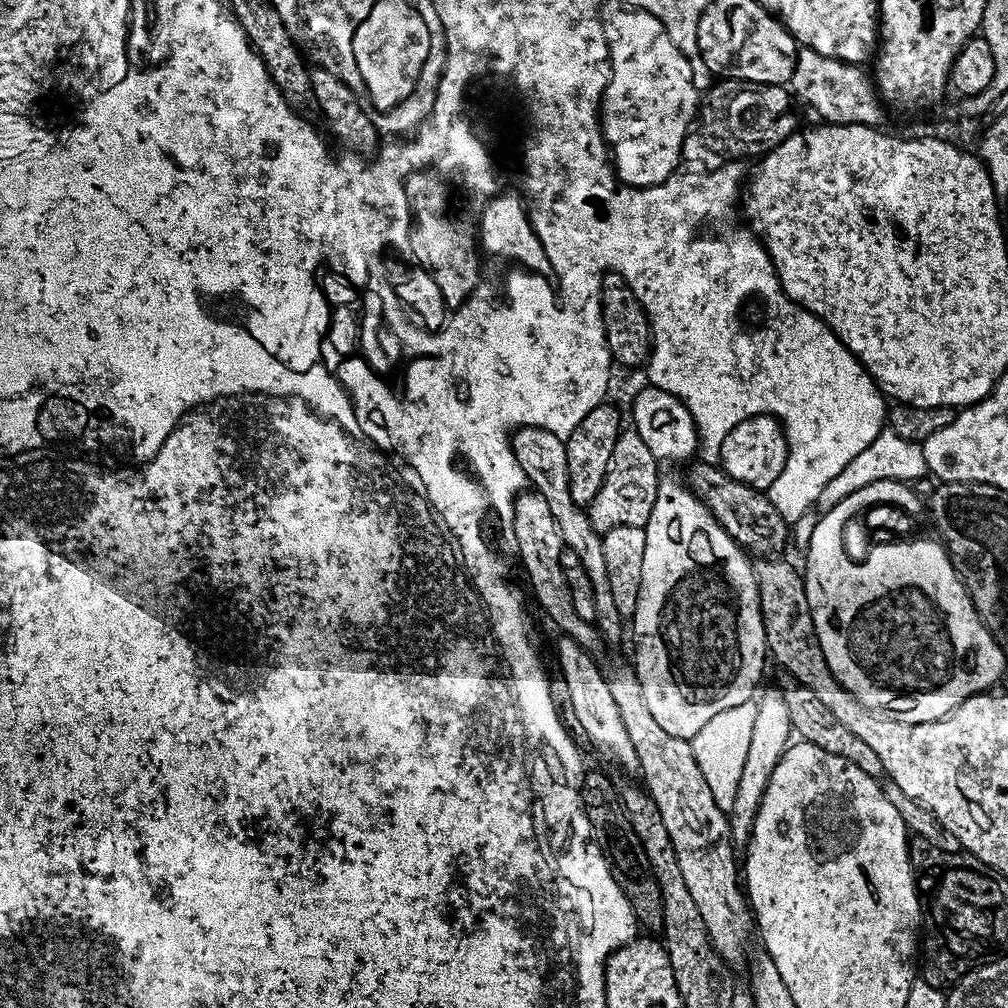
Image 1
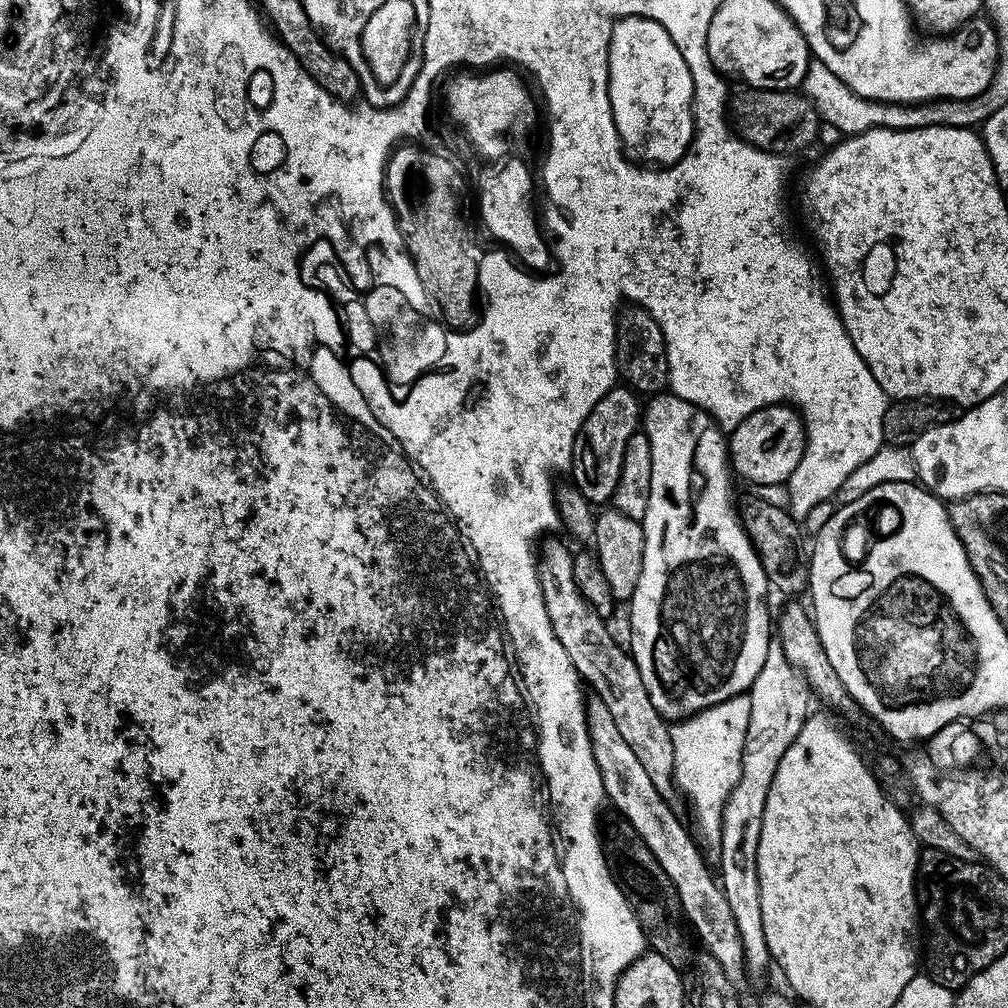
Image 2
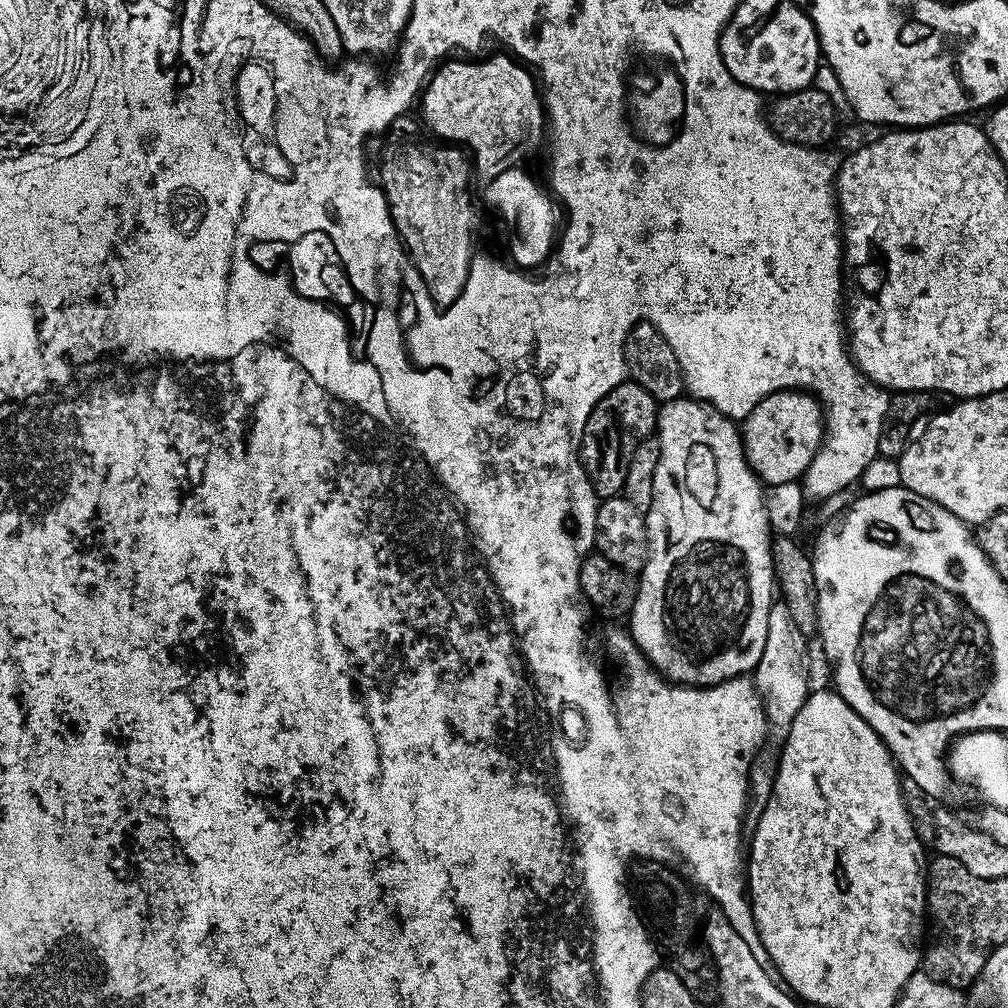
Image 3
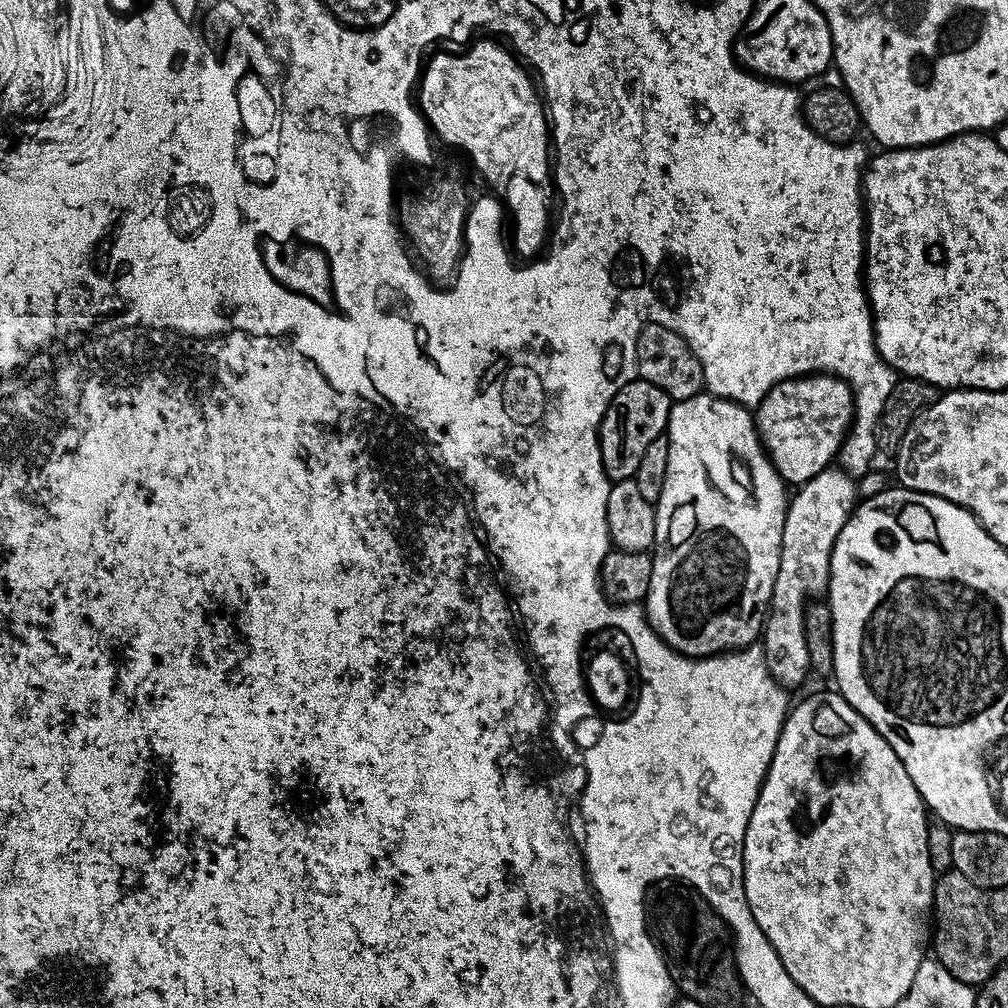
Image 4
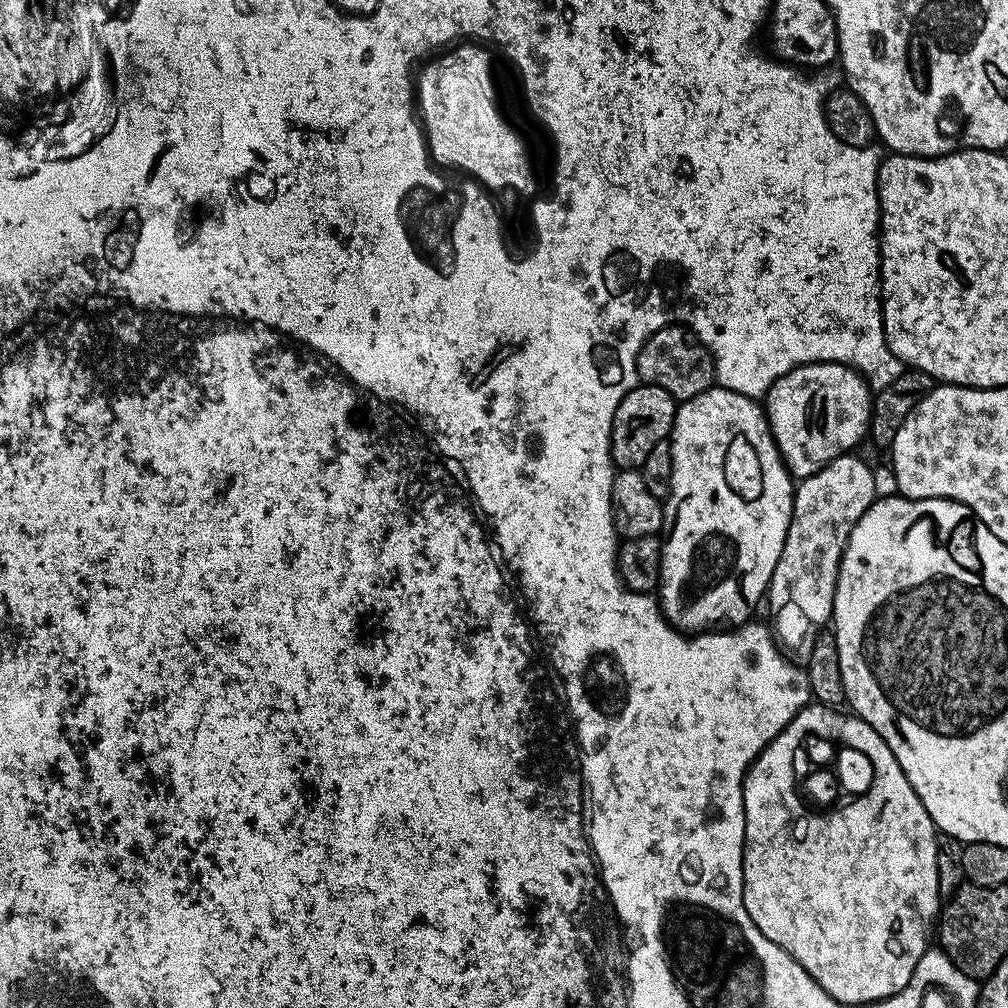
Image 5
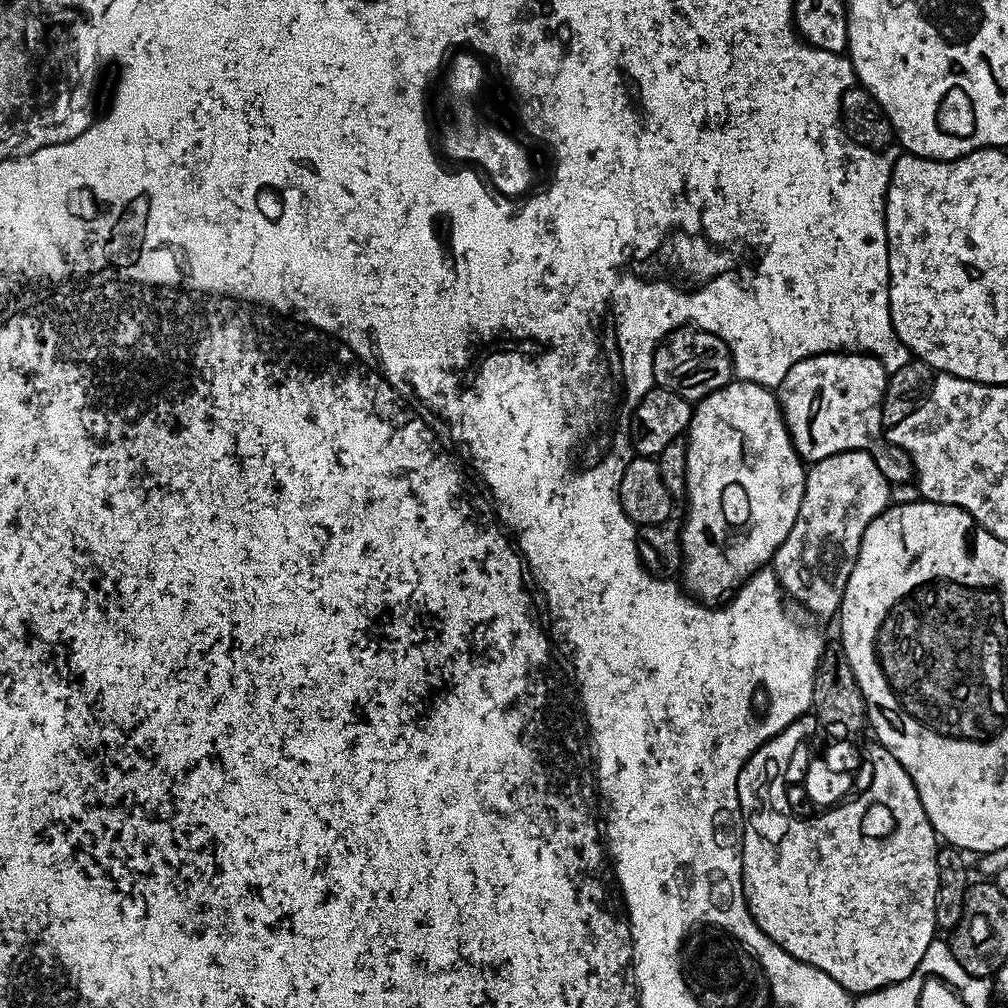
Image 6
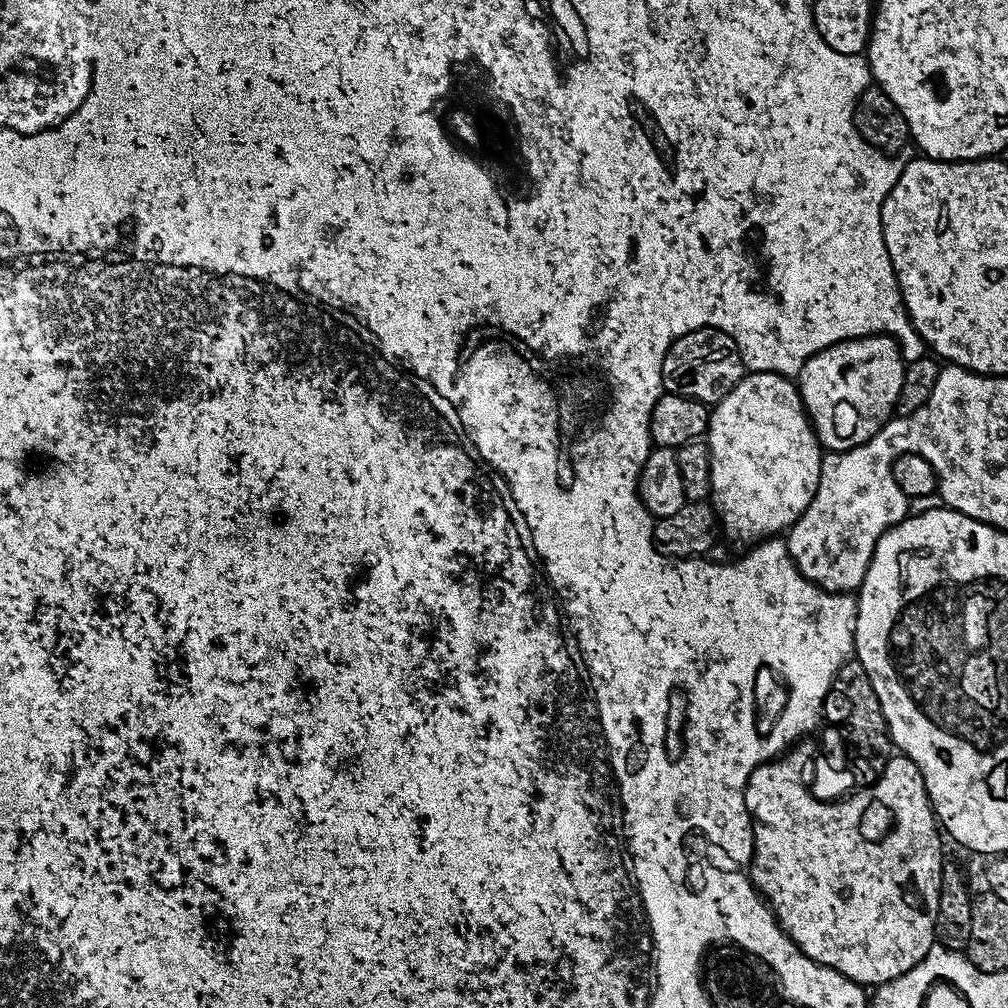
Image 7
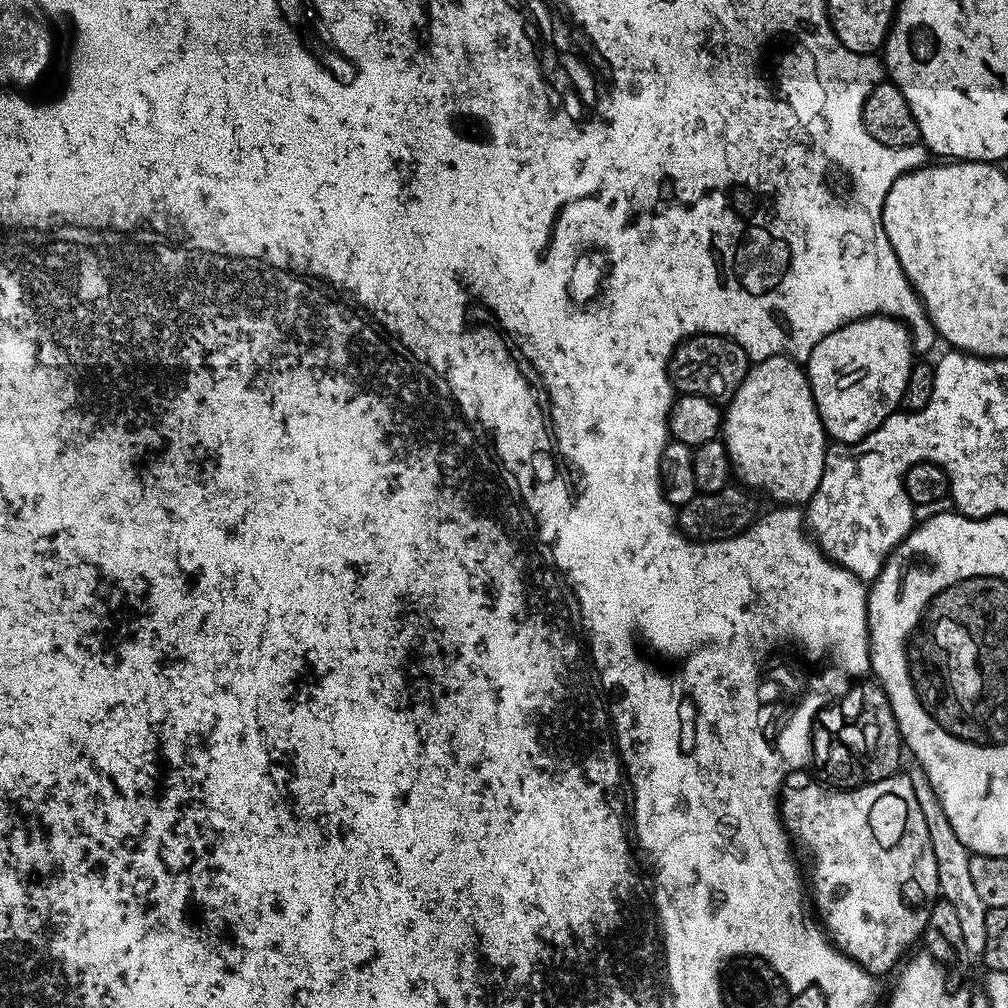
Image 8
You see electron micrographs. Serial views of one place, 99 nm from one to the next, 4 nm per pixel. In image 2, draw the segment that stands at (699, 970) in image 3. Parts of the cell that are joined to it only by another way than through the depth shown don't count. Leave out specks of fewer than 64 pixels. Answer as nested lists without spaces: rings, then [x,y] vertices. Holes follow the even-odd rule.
[[[623,818],[617,821],[617,824],[612,824],[609,828],[607,825],[602,836],[604,857],[610,874],[622,890],[630,910],[634,910],[647,947],[651,951],[662,954],[662,958],[666,958],[670,966],[681,970],[687,969],[694,959],[694,951],[692,952],[692,944],[688,941],[689,933],[682,923],[678,890],[674,882],[670,882],[666,870],[662,870],[658,858],[650,854],[650,846],[642,842],[634,826],[630,826],[630,822]]]

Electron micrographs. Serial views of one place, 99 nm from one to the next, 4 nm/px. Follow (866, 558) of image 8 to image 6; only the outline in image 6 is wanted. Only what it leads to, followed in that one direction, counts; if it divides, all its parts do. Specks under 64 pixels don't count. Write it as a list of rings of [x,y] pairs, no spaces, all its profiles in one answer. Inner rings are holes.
[[[868,450],[834,454],[830,458],[815,461],[807,469],[798,518],[794,526],[790,526],[786,542],[778,546],[771,562],[789,601],[797,600],[806,611],[813,612],[816,616],[835,617],[839,613],[840,603],[846,594],[846,582],[850,582],[850,574],[854,574],[858,550],[862,546],[862,534],[866,534],[866,526],[870,526],[878,514],[890,507],[888,492],[890,486],[886,478],[882,478],[882,470],[878,470],[878,462],[874,462],[871,451]]]

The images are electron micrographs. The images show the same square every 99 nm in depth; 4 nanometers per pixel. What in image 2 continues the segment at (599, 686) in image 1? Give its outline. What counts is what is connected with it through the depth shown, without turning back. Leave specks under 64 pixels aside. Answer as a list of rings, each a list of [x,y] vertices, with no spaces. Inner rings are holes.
[[[592,694],[587,697],[584,713],[588,719],[588,733],[592,743],[592,753],[596,758],[596,765],[602,774],[602,786],[605,797],[620,811],[619,815],[634,826],[634,830],[650,846],[650,854],[658,858],[662,870],[674,882],[680,899],[680,911],[683,919],[690,925],[691,931],[700,938],[703,951],[708,952],[722,966],[726,978],[740,986],[745,983],[744,951],[742,938],[738,934],[738,926],[734,926],[734,914],[730,910],[730,902],[726,902],[726,894],[720,889],[717,877],[708,869],[704,856],[700,853],[701,845],[694,839],[693,833],[676,817],[676,812],[667,804],[665,797],[650,782],[650,774],[646,774],[642,762],[630,746],[618,734],[618,725],[610,714],[606,702]]]

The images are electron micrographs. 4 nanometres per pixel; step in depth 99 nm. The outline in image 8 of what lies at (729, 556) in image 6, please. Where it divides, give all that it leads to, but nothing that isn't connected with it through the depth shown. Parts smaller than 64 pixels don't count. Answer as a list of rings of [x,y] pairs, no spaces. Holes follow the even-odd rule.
[[[771,356],[753,363],[723,409],[722,439],[735,479],[745,489],[765,492],[776,500],[772,502],[784,506],[807,505],[822,482],[830,437],[824,431],[801,361]]]

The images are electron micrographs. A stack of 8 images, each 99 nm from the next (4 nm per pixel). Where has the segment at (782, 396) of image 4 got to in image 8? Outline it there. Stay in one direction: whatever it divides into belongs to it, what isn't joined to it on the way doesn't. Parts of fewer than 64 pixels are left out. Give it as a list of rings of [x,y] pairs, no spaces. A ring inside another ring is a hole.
[[[867,316],[826,334],[806,361],[824,431],[842,444],[857,444],[867,438],[903,405],[913,363],[912,333],[893,316]]]

